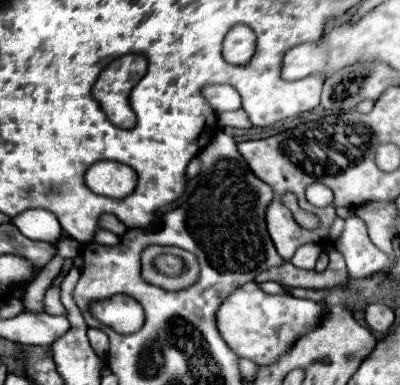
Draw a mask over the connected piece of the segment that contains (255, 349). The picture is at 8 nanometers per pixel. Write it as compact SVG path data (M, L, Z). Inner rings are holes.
M249 282L223 302L217 314L217 326L223 340L231 346L231 350L235 350L237 356L249 358L257 366L269 366L275 364L283 354L287 354L301 336L317 328L323 322L325 314L327 310L323 304L301 300L291 294L271 296L265 294L255 282Z

